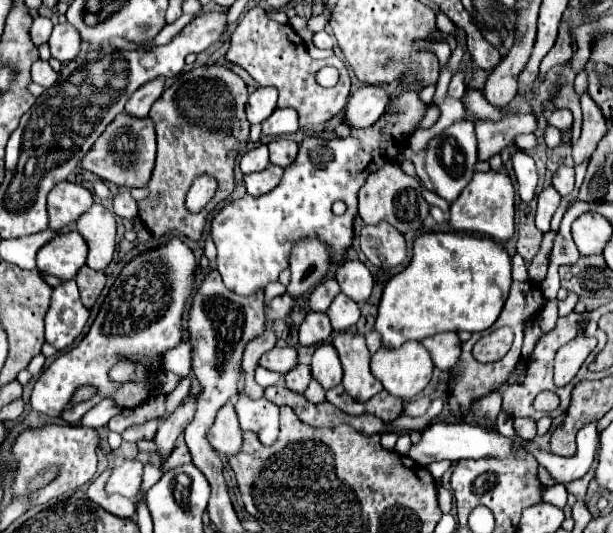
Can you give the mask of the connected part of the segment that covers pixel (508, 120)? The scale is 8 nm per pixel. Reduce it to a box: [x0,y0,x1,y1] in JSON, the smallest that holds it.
[476,113,538,159]

